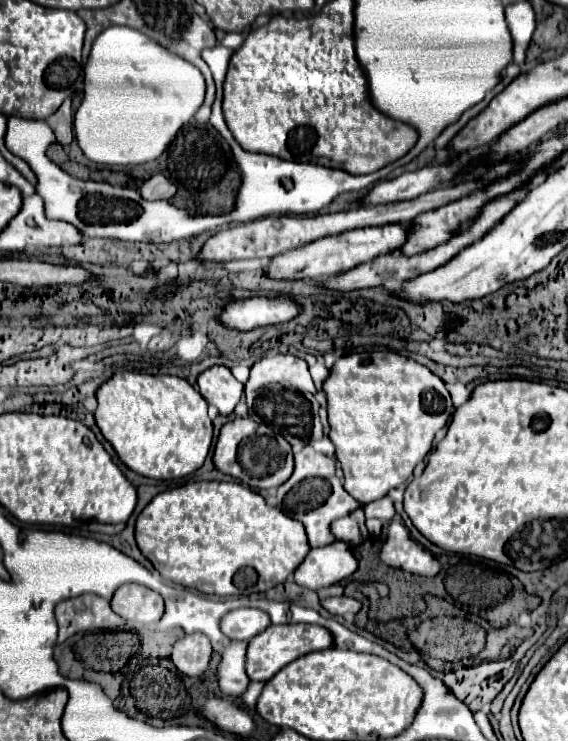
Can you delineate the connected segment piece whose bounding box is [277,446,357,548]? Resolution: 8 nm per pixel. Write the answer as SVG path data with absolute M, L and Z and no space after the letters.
M305 446L301 452L295 454L293 476L277 490L277 508L283 510L287 516L303 522L309 536L309 544L317 548L335 540L329 530L331 522L351 514L357 508L357 500L349 496L341 480L335 476L335 462L321 452L315 452L311 446Z

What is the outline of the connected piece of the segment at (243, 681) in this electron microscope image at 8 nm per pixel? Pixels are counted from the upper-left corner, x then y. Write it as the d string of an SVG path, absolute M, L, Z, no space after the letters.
M239 640L229 642L229 646L223 650L217 676L219 688L227 696L241 696L249 686L249 678L245 674L245 650L247 642Z

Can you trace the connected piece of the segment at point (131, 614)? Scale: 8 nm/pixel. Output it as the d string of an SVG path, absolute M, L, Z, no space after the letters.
M123 584L111 598L111 608L125 620L137 620L143 624L159 622L163 616L163 598L141 586L141 584Z

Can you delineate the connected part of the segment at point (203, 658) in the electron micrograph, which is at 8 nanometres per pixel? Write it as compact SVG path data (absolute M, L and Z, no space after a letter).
M191 634L175 642L171 660L187 676L201 676L211 658L211 642L205 634Z

